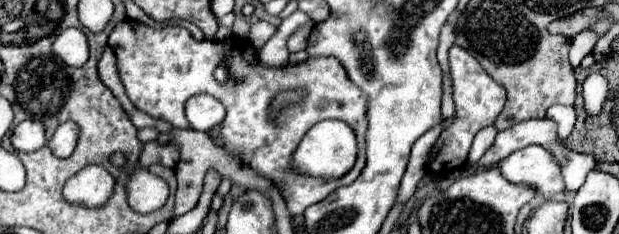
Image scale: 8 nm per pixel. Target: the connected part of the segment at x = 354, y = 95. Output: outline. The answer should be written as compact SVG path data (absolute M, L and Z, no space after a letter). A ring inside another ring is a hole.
M125 20L115 26L109 36L109 46L117 56L117 66L121 80L125 84L131 102L157 120L169 122L173 128L189 128L185 120L185 100L195 94L211 94L221 100L227 108L227 120L221 128L219 144L227 146L231 154L237 154L245 164L255 168L259 174L267 176L271 182L281 182L285 186L285 202L291 216L301 216L305 208L321 202L329 192L339 186L351 184L365 166L365 132L367 132L367 94L361 92L347 76L341 64L333 58L309 58L295 66L283 68L263 68L255 56L253 46L247 40L227 38L225 42L203 40L197 42L181 26L149 28L139 22ZM225 64L231 78L227 84L219 84L213 78L213 70ZM281 90L307 90L307 100L289 106L281 112L275 122L269 122L269 104ZM337 118L347 122L359 142L359 158L351 172L337 180L301 175L291 170L293 152L299 146L303 134L321 120Z

